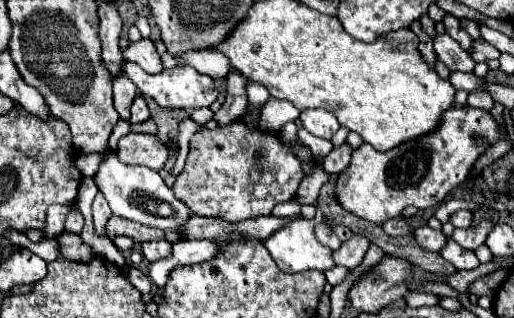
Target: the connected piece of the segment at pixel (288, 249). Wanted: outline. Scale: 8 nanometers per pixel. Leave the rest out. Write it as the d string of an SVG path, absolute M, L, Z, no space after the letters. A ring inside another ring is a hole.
M320 217L292 221L264 241L272 259L282 271L328 271L336 267L332 259L332 249L318 243L318 239L314 237L314 227L318 220Z

